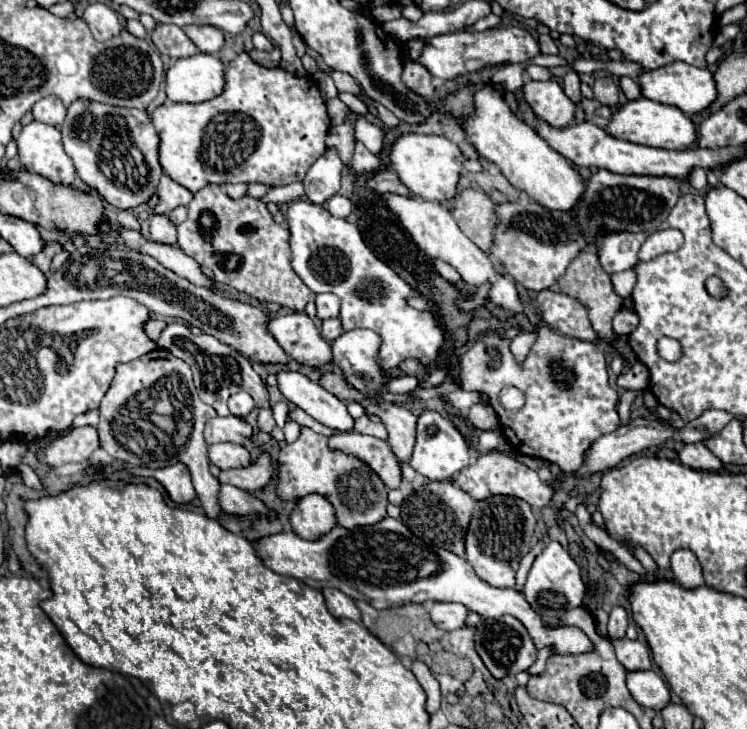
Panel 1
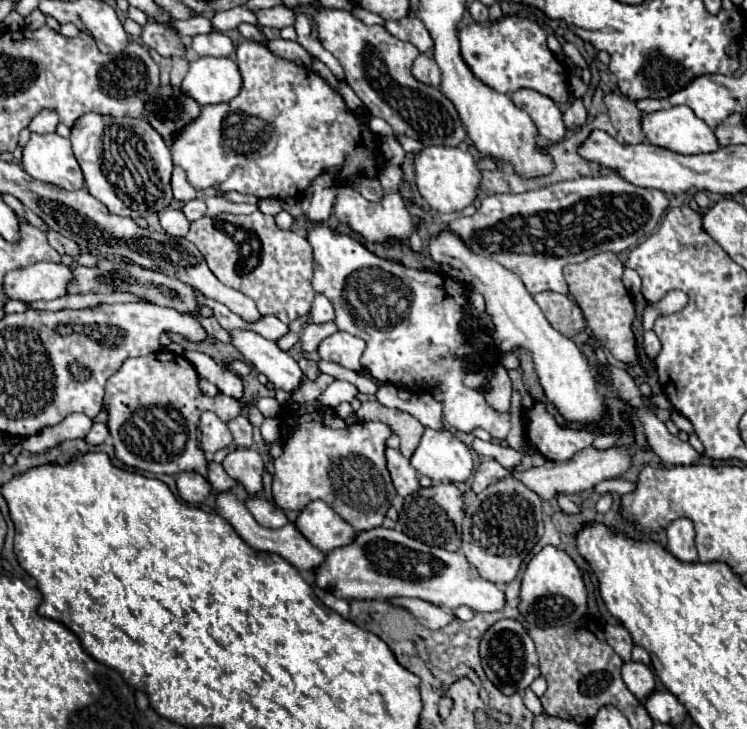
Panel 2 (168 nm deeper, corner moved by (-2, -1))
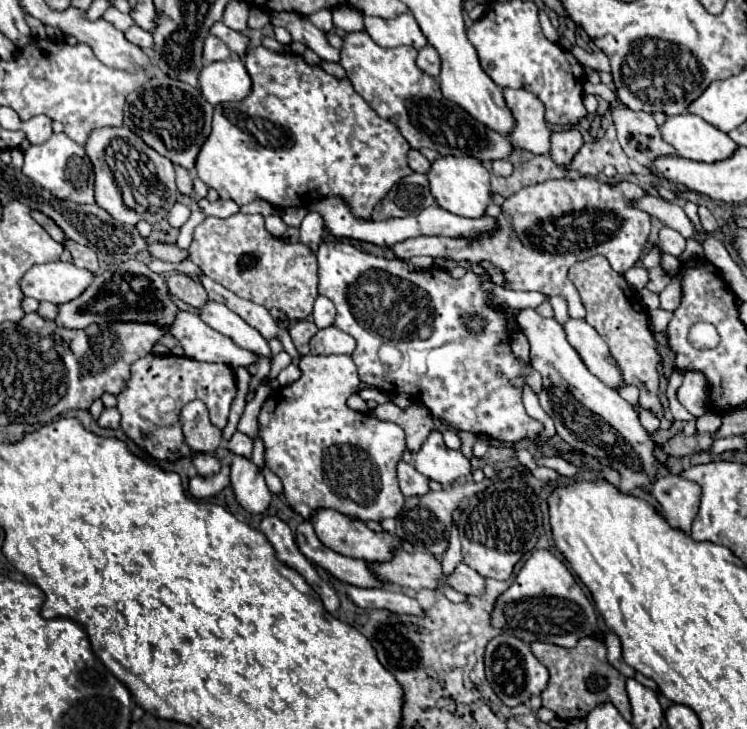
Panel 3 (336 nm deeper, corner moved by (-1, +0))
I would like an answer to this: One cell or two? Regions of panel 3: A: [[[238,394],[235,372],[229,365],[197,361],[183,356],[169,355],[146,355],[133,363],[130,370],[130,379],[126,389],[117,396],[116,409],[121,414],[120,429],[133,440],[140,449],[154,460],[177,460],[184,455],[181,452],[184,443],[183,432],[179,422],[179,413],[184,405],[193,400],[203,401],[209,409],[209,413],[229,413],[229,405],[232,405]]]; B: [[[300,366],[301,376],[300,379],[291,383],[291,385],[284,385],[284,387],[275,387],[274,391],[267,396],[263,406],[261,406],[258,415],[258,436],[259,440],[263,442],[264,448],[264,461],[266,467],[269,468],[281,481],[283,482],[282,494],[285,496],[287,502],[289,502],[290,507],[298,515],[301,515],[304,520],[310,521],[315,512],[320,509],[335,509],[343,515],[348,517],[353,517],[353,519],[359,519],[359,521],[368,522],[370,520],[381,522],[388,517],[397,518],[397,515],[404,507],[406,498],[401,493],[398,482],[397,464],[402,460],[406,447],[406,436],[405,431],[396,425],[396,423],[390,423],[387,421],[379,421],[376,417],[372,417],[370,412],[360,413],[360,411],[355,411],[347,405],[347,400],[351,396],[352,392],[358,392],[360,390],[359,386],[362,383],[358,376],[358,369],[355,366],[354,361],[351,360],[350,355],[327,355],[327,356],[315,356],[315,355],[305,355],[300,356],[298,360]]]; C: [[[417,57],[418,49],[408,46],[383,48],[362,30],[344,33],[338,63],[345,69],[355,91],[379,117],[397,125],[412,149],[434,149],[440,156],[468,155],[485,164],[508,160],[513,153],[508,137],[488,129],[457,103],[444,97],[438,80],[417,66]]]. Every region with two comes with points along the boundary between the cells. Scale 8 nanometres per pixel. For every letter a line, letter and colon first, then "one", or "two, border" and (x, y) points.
A: one
B: one
C: one

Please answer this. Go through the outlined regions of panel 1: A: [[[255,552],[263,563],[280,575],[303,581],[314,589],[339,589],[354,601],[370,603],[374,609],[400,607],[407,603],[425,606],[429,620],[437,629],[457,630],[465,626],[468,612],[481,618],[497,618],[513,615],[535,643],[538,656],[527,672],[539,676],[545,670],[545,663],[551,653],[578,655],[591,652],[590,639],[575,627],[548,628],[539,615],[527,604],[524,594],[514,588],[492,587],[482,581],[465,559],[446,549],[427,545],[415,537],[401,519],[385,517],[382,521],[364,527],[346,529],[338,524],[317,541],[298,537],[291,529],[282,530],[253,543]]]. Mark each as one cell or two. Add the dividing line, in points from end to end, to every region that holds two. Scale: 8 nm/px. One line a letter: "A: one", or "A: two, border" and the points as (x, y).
A: two, border (423, 604), (426, 601), (458, 602), (469, 611)

